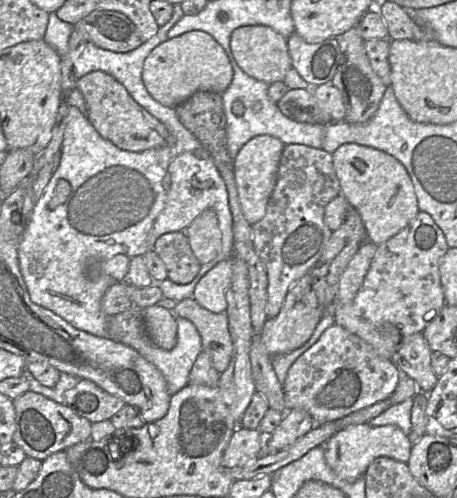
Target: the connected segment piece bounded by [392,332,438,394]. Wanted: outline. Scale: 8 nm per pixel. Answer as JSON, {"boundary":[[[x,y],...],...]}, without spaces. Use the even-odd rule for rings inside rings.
{"boundary":[[[421,332],[405,337],[392,359],[401,373],[406,373],[417,383],[419,393],[429,394],[438,382],[438,377],[431,367],[431,355],[432,350]]]}

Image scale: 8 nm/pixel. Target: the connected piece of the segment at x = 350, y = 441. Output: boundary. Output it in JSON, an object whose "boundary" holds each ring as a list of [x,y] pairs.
{"boundary":[[[368,423],[355,424],[339,430],[323,446],[327,464],[339,478],[348,482],[354,482],[363,476],[369,464],[377,457],[389,457],[407,463],[412,449],[408,436],[396,425],[373,427]]]}

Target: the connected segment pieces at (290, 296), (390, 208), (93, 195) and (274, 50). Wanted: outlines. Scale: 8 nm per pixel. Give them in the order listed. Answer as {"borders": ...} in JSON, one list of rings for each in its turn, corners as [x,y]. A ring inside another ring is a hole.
{"borders":[[[[306,274],[291,286],[279,313],[267,318],[261,331],[261,341],[271,356],[289,353],[307,342],[326,313],[327,309],[317,303],[310,274]]],[[[346,143],[333,156],[340,192],[360,215],[368,241],[376,245],[399,233],[420,211],[410,176],[393,156],[375,148]]],[[[49,13],[49,21],[47,25],[47,29],[45,31],[44,35],[44,41],[51,46],[54,50],[57,51],[57,53],[60,55],[60,57],[64,55],[68,55],[73,63],[74,72],[77,78],[80,78],[90,72],[93,71],[103,71],[112,77],[114,77],[119,83],[121,83],[126,90],[129,92],[130,96],[145,110],[147,110],[151,115],[153,115],[155,118],[157,118],[159,121],[161,121],[169,130],[170,135],[172,136],[172,143],[168,144],[164,147],[158,147],[158,148],[151,148],[142,152],[128,152],[121,150],[118,148],[115,144],[113,144],[111,141],[104,139],[97,130],[93,127],[93,125],[88,120],[87,116],[81,113],[81,111],[77,107],[70,106],[69,112],[67,115],[67,123],[64,130],[63,135],[63,141],[61,145],[61,158],[59,165],[57,169],[54,171],[53,175],[51,176],[50,180],[48,181],[42,195],[40,198],[35,202],[32,213],[30,214],[30,217],[26,223],[26,227],[24,229],[23,234],[21,235],[21,238],[18,242],[18,261],[19,261],[19,268],[21,271],[21,274],[23,276],[25,285],[27,287],[30,299],[35,303],[38,304],[61,318],[63,318],[66,322],[71,324],[73,327],[86,331],[90,334],[93,334],[95,336],[103,337],[103,338],[109,338],[109,334],[107,331],[107,322],[108,322],[108,315],[106,315],[101,308],[101,299],[107,290],[107,288],[110,287],[111,284],[116,283],[109,275],[107,275],[103,270],[103,262],[106,259],[109,259],[115,255],[125,255],[129,258],[133,258],[138,255],[143,255],[149,251],[153,251],[154,244],[156,240],[167,233],[171,232],[182,232],[185,231],[190,224],[193,222],[193,220],[201,214],[206,209],[213,209],[218,218],[218,224],[219,229],[222,234],[222,249],[221,253],[212,261],[209,263],[203,264],[200,266],[199,273],[194,279],[201,279],[207,272],[209,272],[214,266],[216,266],[219,262],[221,262],[224,259],[231,258],[233,254],[233,219],[232,214],[229,207],[229,201],[228,201],[228,193],[225,186],[225,182],[222,179],[217,167],[215,166],[215,163],[210,156],[210,154],[207,152],[207,150],[204,148],[204,146],[201,144],[201,142],[180,122],[176,108],[169,108],[166,106],[163,106],[159,102],[157,102],[147,91],[143,79],[142,79],[142,71],[144,66],[144,61],[148,57],[148,55],[152,51],[152,44],[157,40],[156,34],[149,39],[148,41],[144,42],[141,46],[138,48],[126,52],[126,53],[117,53],[112,52],[110,50],[102,49],[96,45],[94,45],[91,42],[87,42],[84,45],[80,45],[77,49],[71,50],[69,49],[69,39],[74,30],[74,26],[70,23],[67,23],[65,21],[62,21],[58,18],[58,16],[55,13]],[[60,179],[68,181],[71,187],[71,191],[67,199],[60,205],[56,206],[55,208],[50,208],[50,201],[52,200],[55,192],[56,185]]],[[[250,25],[236,28],[231,34],[230,47],[238,66],[250,77],[273,84],[285,79],[292,67],[287,39],[271,27]]]]}

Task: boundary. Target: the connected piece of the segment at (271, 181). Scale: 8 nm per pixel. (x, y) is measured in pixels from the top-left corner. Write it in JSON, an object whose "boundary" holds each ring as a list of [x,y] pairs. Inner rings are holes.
{"boundary":[[[270,135],[249,140],[234,159],[234,176],[240,207],[246,221],[253,225],[263,218],[276,184],[277,170],[285,144]]]}

